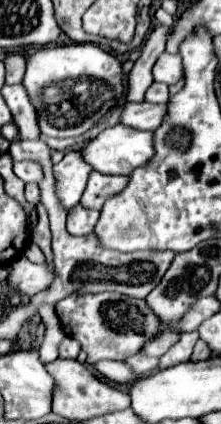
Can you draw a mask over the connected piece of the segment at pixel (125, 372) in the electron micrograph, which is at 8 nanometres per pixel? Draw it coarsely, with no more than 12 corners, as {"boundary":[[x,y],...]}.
{"boundary":[[101,361],[95,369],[111,381],[131,383],[133,371],[123,361]]}

